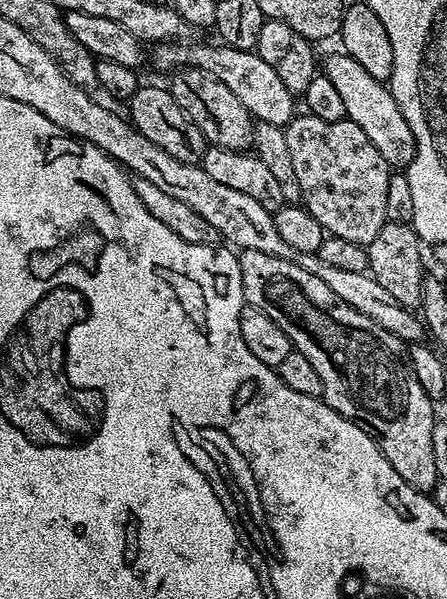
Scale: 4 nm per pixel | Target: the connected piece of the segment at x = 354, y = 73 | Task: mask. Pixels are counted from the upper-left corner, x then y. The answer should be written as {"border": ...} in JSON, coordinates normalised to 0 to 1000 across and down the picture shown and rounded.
{"border":[[[767,85],[736,92],[734,104],[727,109],[723,104],[720,122],[754,147],[779,187],[776,200],[801,205],[801,212],[819,219],[819,232],[846,245],[846,254],[855,257],[855,265],[864,265],[870,279],[911,279],[931,257],[931,234],[875,147],[861,137],[837,132],[837,125],[826,125],[781,88]]]}

